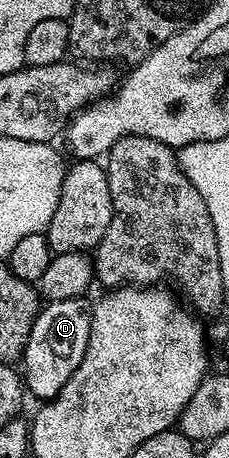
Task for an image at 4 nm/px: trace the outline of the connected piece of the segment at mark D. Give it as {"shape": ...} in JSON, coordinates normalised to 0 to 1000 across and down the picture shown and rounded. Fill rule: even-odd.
{"shape":[[[349,648],[205,662],[153,694],[144,727],[127,727],[127,745],[100,764],[92,825],[114,852],[131,860],[140,854],[170,876],[240,871],[249,858],[266,858],[284,832],[319,823],[336,797],[354,797],[354,779],[371,779],[402,683],[389,662],[380,670],[380,657],[376,651]]]}

